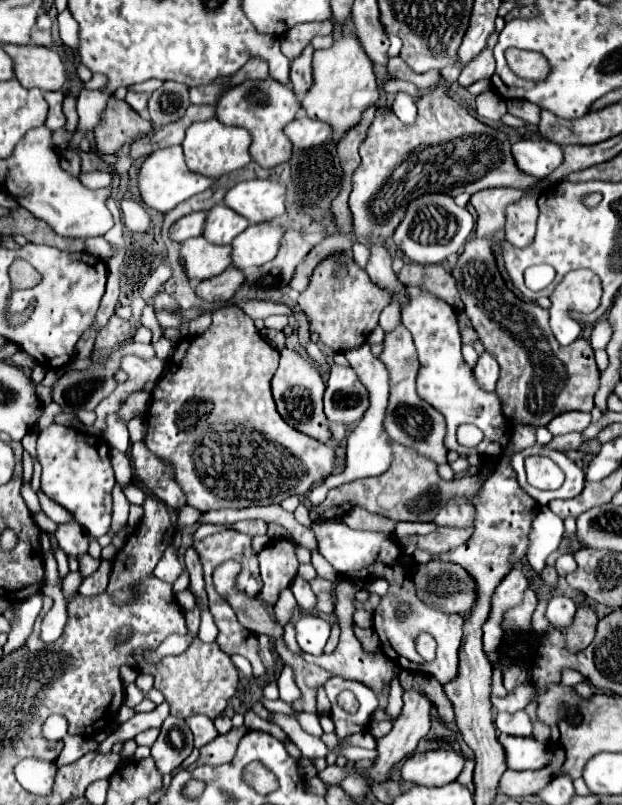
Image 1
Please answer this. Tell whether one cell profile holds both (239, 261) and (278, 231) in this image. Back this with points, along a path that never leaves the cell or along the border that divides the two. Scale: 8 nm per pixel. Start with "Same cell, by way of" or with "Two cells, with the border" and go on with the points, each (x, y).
Same cell, by way of (255, 242)

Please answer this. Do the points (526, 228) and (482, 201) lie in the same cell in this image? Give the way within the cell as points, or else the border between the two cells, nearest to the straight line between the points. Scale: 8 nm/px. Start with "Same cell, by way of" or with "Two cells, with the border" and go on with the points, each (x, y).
Two cells, with the border (505, 229), (506, 208), (509, 208), (510, 204), (515, 204), (516, 202), (522, 200), (522, 198), (525, 198), (528, 192)

